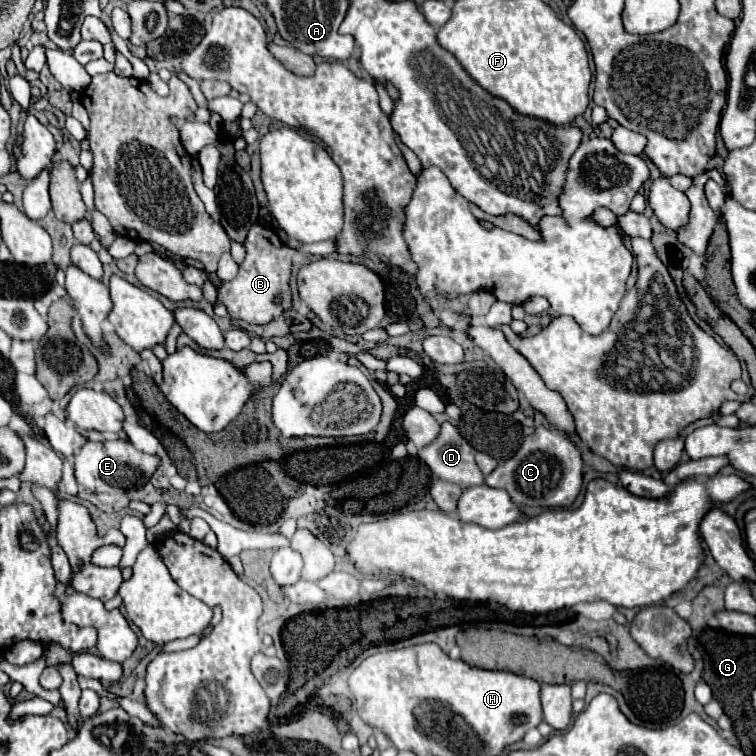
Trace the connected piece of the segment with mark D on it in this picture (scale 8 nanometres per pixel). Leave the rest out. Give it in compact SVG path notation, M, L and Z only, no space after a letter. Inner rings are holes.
M448 420L440 424L434 442L424 446L418 456L428 464L432 474L462 486L476 486L484 482L484 474L474 462L474 448L460 436L458 428Z

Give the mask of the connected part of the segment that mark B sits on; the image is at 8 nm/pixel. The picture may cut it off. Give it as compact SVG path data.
M256 222L250 228L244 246L246 246L246 258L240 264L240 272L234 280L222 282L222 286L218 288L218 300L228 308L228 316L232 320L266 324L292 308L290 268L296 250L286 246L270 228L262 226L260 222Z

